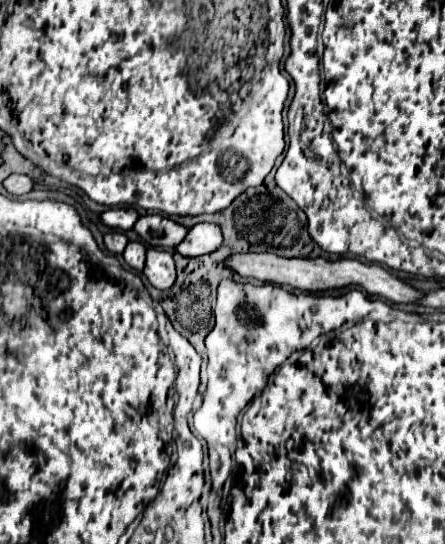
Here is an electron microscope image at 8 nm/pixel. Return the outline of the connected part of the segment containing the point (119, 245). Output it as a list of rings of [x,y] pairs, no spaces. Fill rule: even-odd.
[[[110,232],[110,234],[104,236],[104,244],[106,244],[106,248],[110,252],[122,254],[124,248],[126,248],[126,244],[128,244],[128,238],[126,238],[124,232]]]

